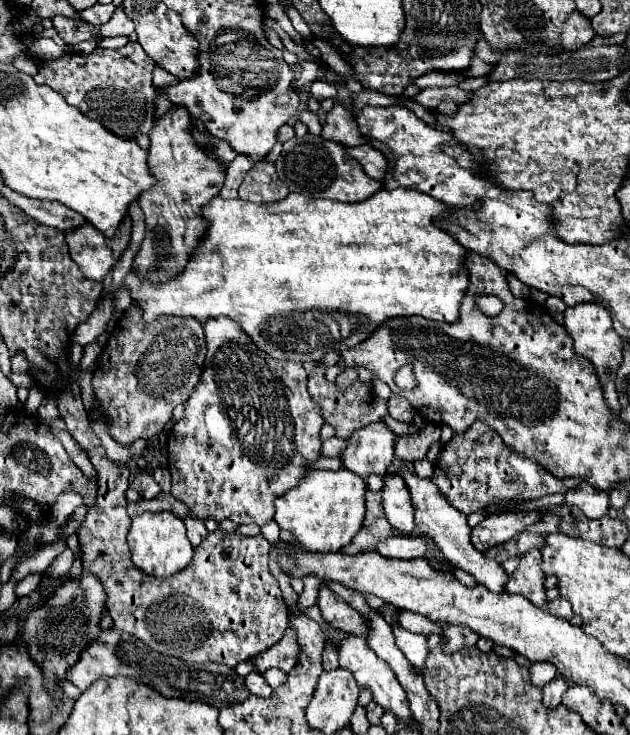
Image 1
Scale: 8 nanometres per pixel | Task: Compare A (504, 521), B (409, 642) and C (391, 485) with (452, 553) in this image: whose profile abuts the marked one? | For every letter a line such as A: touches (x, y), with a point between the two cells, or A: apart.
A: touches (473, 544)
B: apart
C: touches (410, 500)

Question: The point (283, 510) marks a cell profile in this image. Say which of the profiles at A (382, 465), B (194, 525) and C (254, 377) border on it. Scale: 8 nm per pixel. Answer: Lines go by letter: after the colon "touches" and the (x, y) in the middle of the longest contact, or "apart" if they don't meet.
A: touches (350, 469)
B: apart
C: touches (291, 488)

